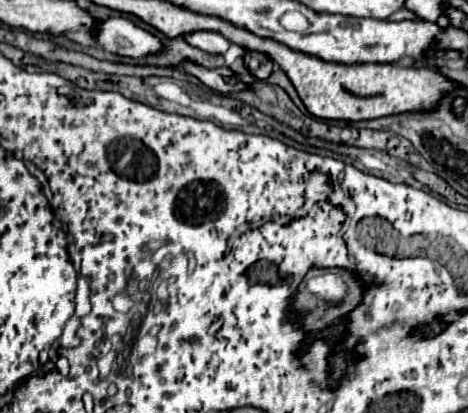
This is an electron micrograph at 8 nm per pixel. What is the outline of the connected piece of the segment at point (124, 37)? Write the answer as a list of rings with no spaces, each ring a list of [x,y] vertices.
[[[128,18],[104,20],[104,28],[100,28],[100,40],[96,42],[104,46],[104,50],[108,52],[130,56],[130,58],[142,58],[142,56],[164,52],[164,44],[160,38],[136,26]]]

